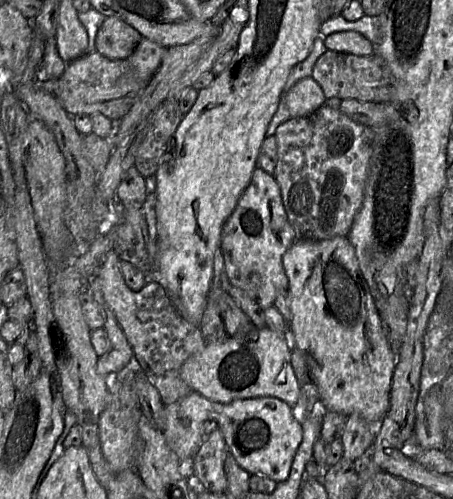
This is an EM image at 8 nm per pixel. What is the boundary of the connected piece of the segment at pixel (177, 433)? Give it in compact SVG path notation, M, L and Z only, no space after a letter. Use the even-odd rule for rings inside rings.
M191 392L179 401L165 405L164 415L163 435L189 478L192 478L192 461L205 439L203 424L206 420L218 423L228 452L244 470L250 474L264 475L277 483L288 478L303 438L301 418L292 406L276 397L239 399L223 404Z

